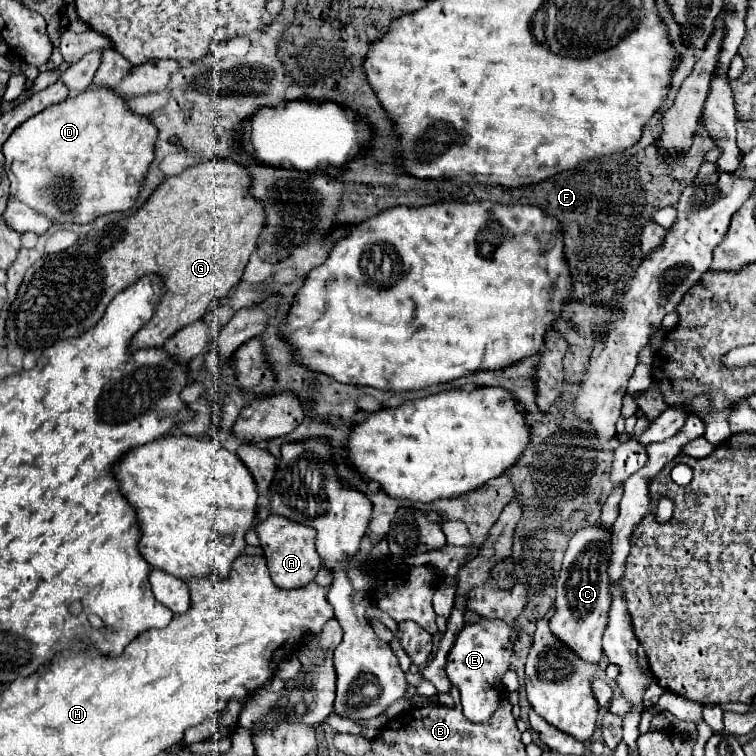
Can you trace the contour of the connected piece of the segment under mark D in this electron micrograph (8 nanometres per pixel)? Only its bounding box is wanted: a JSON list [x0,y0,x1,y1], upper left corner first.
[2,86,158,234]

